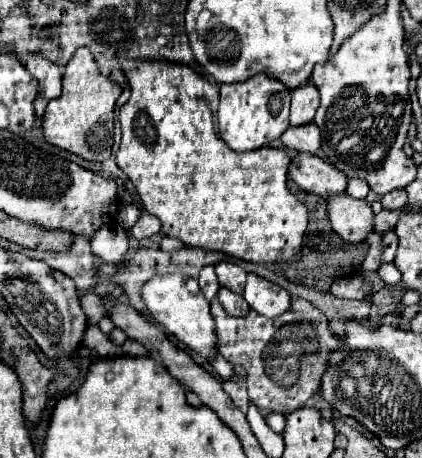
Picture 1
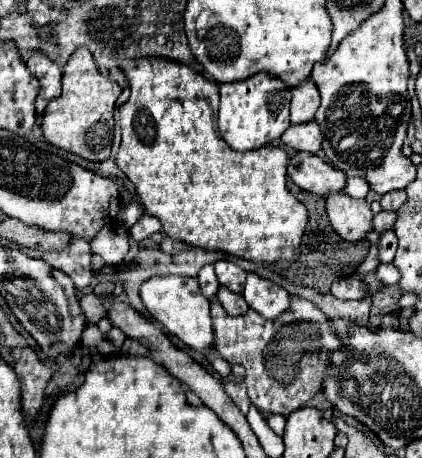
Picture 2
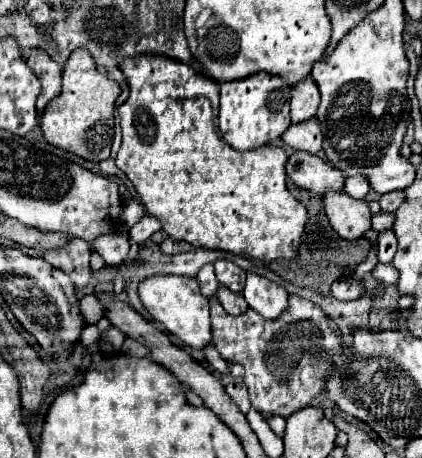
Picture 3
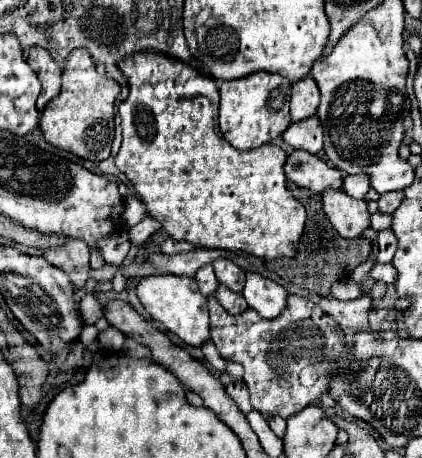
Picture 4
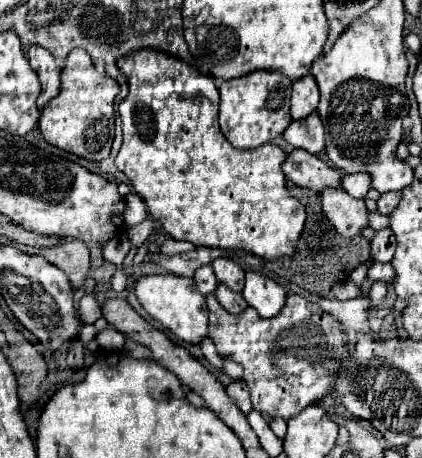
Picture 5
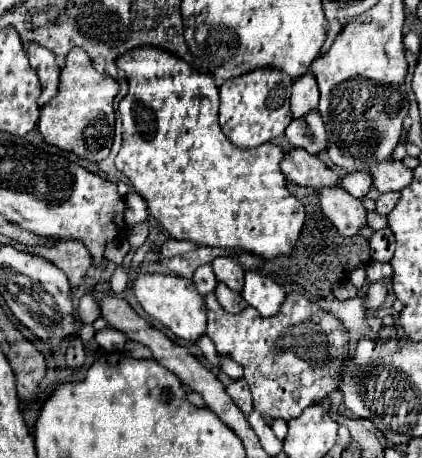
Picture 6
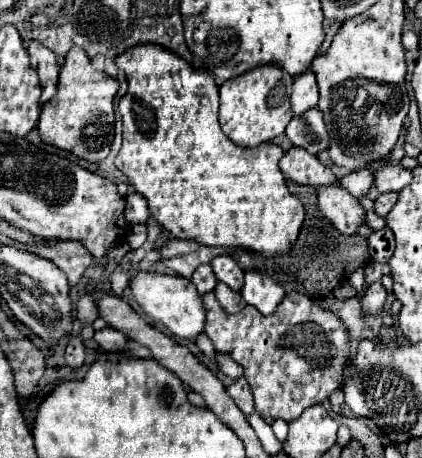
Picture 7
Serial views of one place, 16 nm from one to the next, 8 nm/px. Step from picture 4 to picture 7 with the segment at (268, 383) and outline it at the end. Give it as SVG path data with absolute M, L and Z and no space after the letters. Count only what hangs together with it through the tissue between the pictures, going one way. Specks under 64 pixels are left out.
M214 292L204 294L204 306L206 306L206 336L214 342L220 354L232 356L244 368L244 378L250 384L256 412L264 420L276 420L276 418L282 418L286 422L294 420L296 416L302 414L304 408L322 404L324 400L330 398L334 390L340 388L342 370L350 356L348 332L332 312L320 308L308 296L300 292L288 292L280 308L272 316L262 316L252 306L246 306L238 314L228 314L220 308L218 300L214 298Z

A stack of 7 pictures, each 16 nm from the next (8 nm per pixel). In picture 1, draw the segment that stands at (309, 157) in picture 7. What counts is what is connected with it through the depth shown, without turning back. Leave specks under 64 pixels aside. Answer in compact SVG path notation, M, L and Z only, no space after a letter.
M298 154L290 162L290 178L304 190L318 194L322 198L330 198L336 194L344 194L348 186L348 178L330 162L322 160L316 154Z

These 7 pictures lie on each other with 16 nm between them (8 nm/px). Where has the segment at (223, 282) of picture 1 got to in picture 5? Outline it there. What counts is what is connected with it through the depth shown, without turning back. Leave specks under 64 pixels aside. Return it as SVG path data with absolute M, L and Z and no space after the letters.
M216 258L212 262L212 266L214 266L218 282L226 284L234 292L242 292L242 288L244 288L244 270L236 262L232 262L230 258Z

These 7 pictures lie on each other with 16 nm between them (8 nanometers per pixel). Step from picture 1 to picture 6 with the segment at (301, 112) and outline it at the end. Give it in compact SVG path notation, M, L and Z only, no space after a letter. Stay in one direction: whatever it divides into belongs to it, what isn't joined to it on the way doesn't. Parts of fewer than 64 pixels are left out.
M312 74L300 76L294 86L292 86L292 96L290 96L290 110L292 118L306 116L318 106L318 86Z

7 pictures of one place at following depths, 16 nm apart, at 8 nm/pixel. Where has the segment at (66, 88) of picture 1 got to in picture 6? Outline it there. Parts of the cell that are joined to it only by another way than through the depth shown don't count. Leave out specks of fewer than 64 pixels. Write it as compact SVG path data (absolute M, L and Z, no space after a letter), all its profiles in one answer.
M72 48L60 74L58 96L54 96L40 112L38 128L42 138L60 150L92 162L108 158L114 140L114 98L118 90L118 82L96 72L90 56L82 48Z

